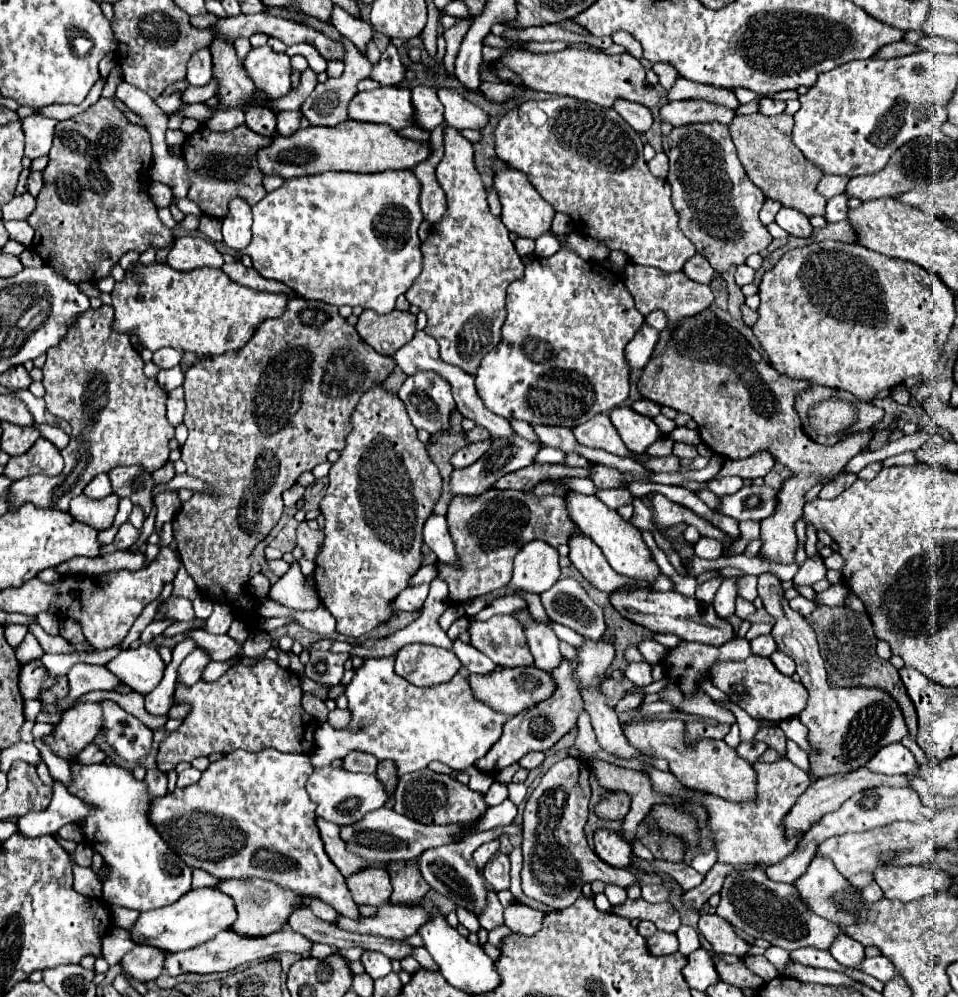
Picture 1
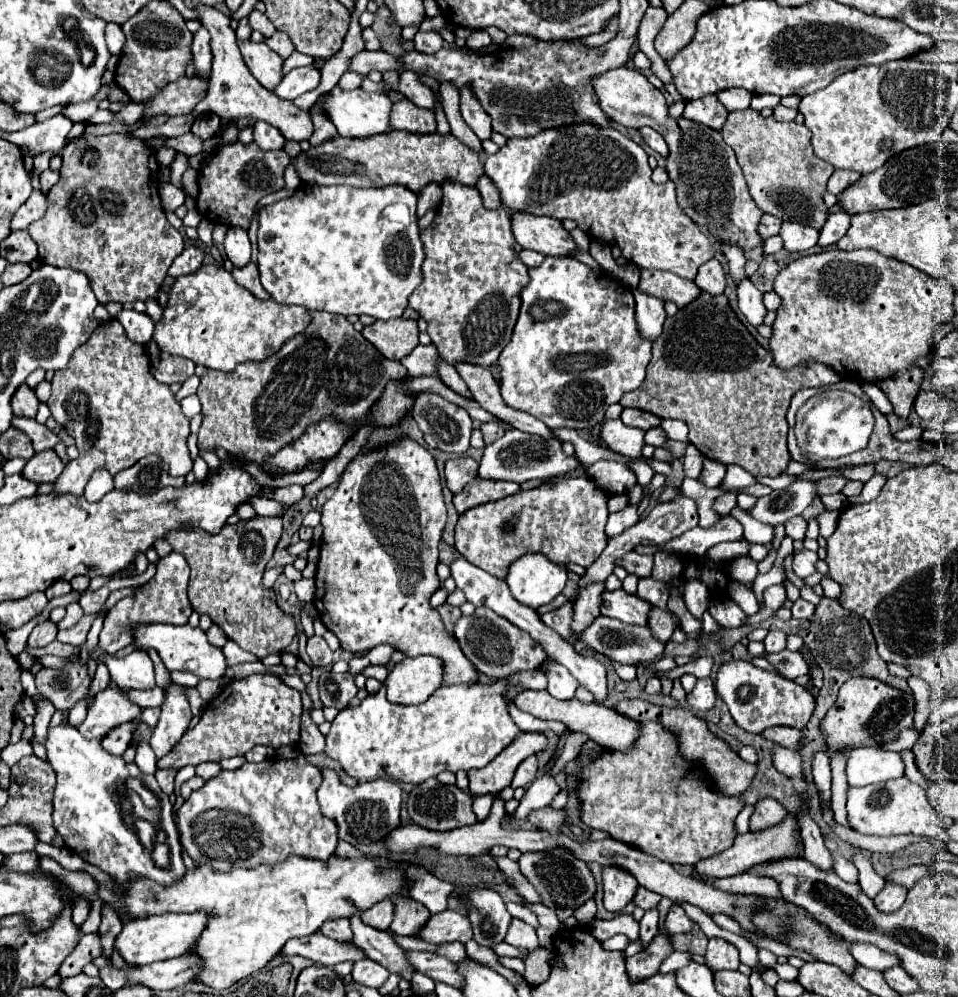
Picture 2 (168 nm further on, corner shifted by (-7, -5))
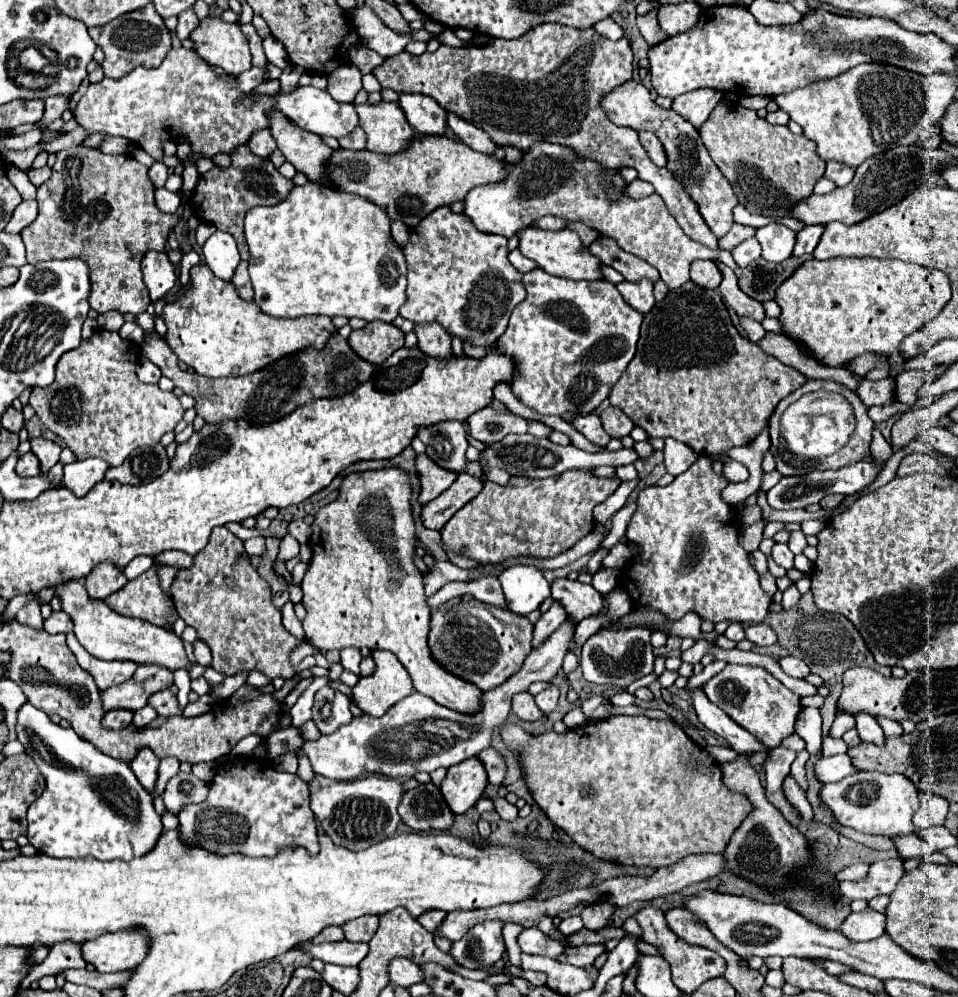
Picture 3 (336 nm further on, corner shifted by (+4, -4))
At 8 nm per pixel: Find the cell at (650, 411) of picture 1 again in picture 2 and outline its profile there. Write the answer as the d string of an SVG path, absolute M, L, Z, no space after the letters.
M624 409L622 415L620 415L620 419L622 419L626 425L630 425L630 427L640 427L640 429L644 429L644 431L648 431L648 429L652 429L652 427L656 427L656 425L662 423L660 417L656 417L656 415L648 413L648 411L642 411L642 409Z

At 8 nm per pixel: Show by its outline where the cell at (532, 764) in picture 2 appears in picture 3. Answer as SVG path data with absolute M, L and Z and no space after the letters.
M487 748L485 752L479 752L477 758L481 760L481 764L485 764L489 784L499 786L505 778L505 762L503 762L501 754L497 754L493 748Z

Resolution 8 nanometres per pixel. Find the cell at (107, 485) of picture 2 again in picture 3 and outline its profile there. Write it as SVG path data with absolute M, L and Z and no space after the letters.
M101 458L77 460L73 464L65 464L63 486L67 486L75 496L85 496L97 482L103 480L109 464Z

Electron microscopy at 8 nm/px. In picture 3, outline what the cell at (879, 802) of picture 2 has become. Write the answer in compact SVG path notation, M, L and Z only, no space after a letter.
M855 772L853 776L847 776L845 780L835 784L825 784L819 790L821 802L829 806L829 810L841 826L849 826L865 834L883 834L889 838L905 836L917 830L911 822L913 814L919 808L917 794L919 790L913 782L909 782L909 778L901 774L881 772Z

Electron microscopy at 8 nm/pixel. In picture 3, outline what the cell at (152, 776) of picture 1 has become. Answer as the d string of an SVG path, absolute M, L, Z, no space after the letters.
M163 758L159 766L159 780L157 780L157 796L163 794L165 784L179 772L179 760L177 758Z

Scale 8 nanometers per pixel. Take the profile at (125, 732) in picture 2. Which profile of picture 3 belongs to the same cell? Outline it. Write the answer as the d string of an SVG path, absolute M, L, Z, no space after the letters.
M123 708L109 710L103 718L103 726L109 730L119 730L119 728L127 728L131 724L131 720L133 720L133 712L129 712L129 710L123 710Z

